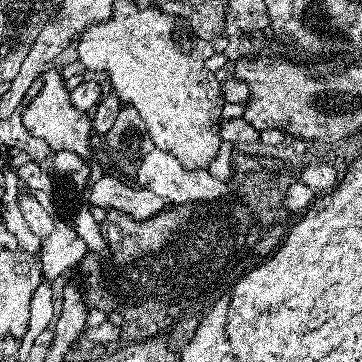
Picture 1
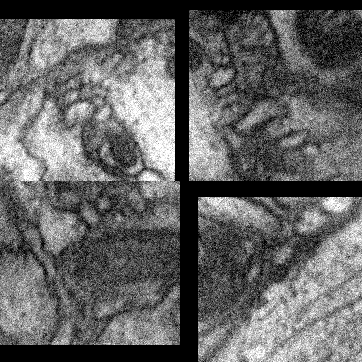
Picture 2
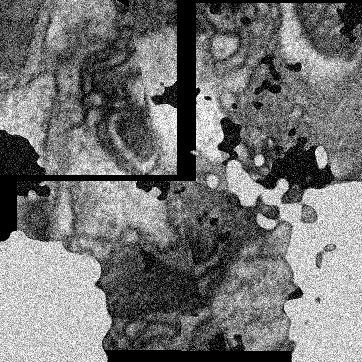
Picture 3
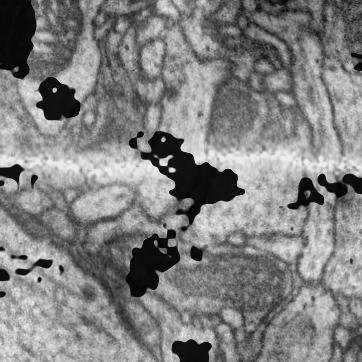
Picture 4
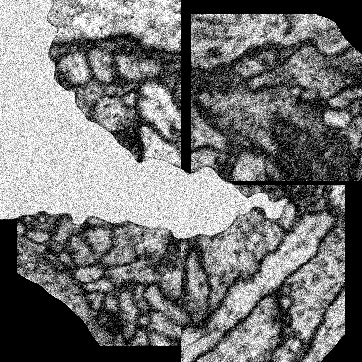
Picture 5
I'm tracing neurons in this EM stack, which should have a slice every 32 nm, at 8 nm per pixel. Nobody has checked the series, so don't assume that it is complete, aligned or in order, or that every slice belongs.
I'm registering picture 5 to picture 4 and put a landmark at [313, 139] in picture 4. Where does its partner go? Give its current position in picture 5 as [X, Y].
[222, 302]

